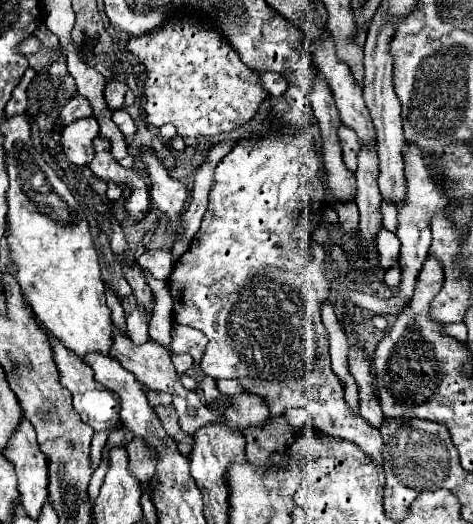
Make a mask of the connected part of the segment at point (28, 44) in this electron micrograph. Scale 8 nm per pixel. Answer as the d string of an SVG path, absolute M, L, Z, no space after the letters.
M31 35L29 39L25 39L23 43L21 43L21 53L25 53L25 57L29 57L29 55L35 55L35 53L39 53L41 51L41 41L39 39L35 39L35 35Z

